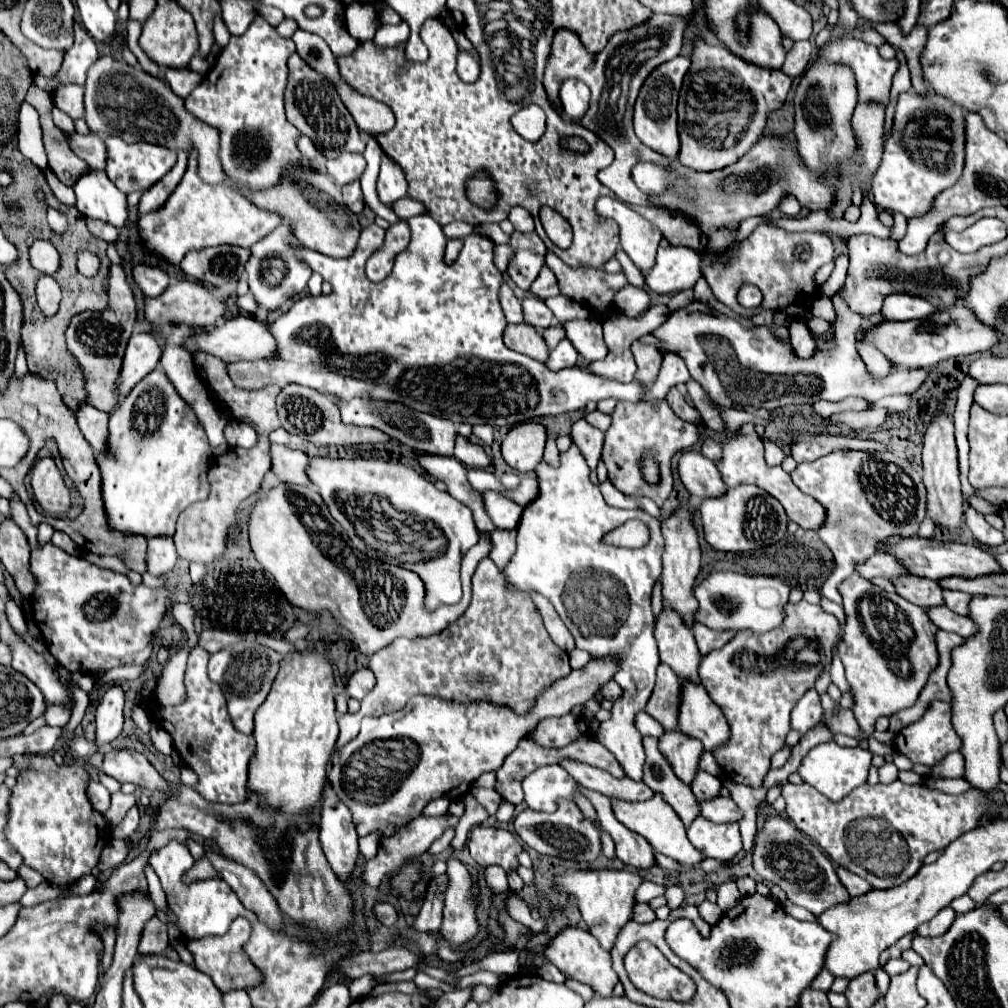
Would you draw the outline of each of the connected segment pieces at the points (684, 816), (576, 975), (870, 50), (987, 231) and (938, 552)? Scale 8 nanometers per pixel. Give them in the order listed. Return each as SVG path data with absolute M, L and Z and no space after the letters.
M643 737L645 745L645 785L649 785L653 791L661 793L663 799L675 809L679 819L683 821L685 827L691 825L691 821L701 813L699 803L693 797L693 791L681 779L673 775L673 769L669 767L667 759L661 755L657 747L659 739L657 737Z
M579 927L561 929L551 939L551 943L543 949L543 957L549 963L553 963L567 979L575 979L575 981L581 981L581 983L589 985L601 997L609 997L613 993L613 987L619 981L617 973L611 967L611 953L601 949L597 939L593 935L589 935L589 931L579 929Z
M837 39L837 41L821 47L819 55L829 63L841 63L841 65L845 65L853 71L855 81L857 81L857 101L859 103L877 103L877 105L883 105L883 107L889 105L889 91L891 91L893 75L899 69L897 59L889 59L889 61L883 59L877 53L877 47L863 43L859 39Z
M983 217L961 233L947 231L943 239L959 253L973 253L983 245L1001 241L1005 235L1007 223L1001 221L999 217Z
M907 537L899 539L897 543L885 547L887 553L893 553L913 575L927 577L927 579L945 579L945 577L965 577L975 579L981 575L993 575L993 573L1005 573L997 559L987 553L981 547L967 545L967 543L953 543L953 541L933 541L933 539L921 539L921 537Z

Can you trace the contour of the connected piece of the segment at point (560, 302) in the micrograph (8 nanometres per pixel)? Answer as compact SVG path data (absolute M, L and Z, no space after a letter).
M557 295L553 299L547 299L545 301L547 307L553 311L555 319L563 325L565 321L571 321L571 319L587 319L589 313L587 313L587 307L581 307L581 303L573 303L573 299L565 297L565 295Z

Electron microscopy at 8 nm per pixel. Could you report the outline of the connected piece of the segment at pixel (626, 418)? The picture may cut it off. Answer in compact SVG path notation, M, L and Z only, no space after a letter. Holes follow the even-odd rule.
M649 401L649 403L617 403L613 411L613 423L605 433L603 461L609 469L609 481L625 495L649 495L659 507L669 497L673 489L673 471L671 459L681 449L691 449L699 441L699 429L679 419L667 401ZM643 453L653 453L661 465L661 483L649 485L643 481L639 471L639 457Z

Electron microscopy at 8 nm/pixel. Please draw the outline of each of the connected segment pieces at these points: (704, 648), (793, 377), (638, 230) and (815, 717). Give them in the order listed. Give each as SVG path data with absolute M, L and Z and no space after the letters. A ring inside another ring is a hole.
M701 623L693 625L693 635L695 635L695 641L699 645L701 655L707 655L713 649L721 649L725 643L729 643L729 639L735 637L733 631L713 631Z
M837 291L831 297L839 319L833 325L835 329L835 345L829 349L817 349L813 359L799 359L791 345L779 343L769 327L757 327L757 329L745 329L735 319L729 319L715 309L711 309L705 303L693 301L683 309L677 309L669 315L669 319L653 331L653 335L659 341L659 351L675 353L679 355L691 377L703 385L709 395L723 407L743 409L743 411L755 411L755 409L779 409L785 405L811 405L819 399L825 401L841 401L845 397L863 397L867 401L879 401L887 395L903 395L903 393L915 393L923 381L927 379L927 369L917 371L905 371L905 369L893 369L885 379L873 379L861 357L857 355L855 339L857 331L863 323L863 317L857 315L857 311L851 311L845 303L845 297ZM701 335L709 335L709 349L701 341ZM725 381L737 381L739 389L731 393L729 385L723 385Z
M599 197L595 213L599 219L615 219L619 223L621 249L643 275L648 273L655 264L657 249L663 239L661 231L613 197Z
M811 687L801 697L801 701L793 707L791 727L797 729L799 733L805 733L821 721L821 715L823 715L823 707L821 707L821 701L819 701L819 693L815 691L815 687Z

